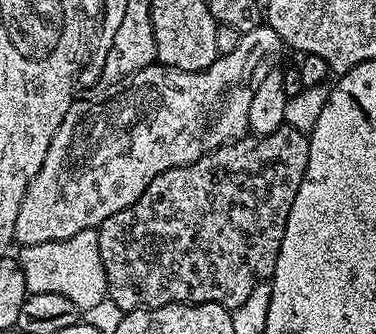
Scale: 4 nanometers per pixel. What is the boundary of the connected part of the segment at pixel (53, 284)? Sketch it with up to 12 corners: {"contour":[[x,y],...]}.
{"contour":[[95,230],[20,247],[28,294],[108,299]]}

